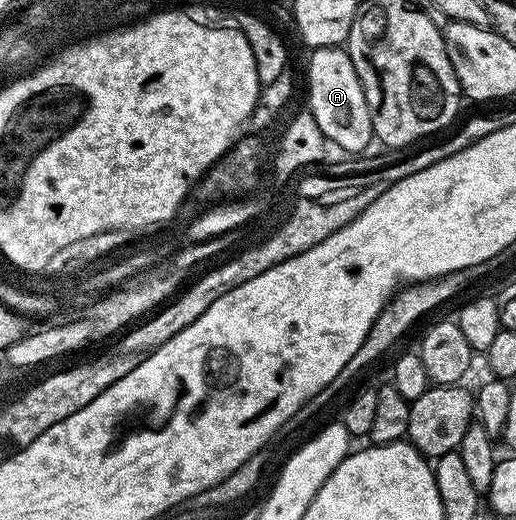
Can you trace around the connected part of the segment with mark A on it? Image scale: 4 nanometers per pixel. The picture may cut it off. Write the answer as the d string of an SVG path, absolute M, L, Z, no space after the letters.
M341 46L316 47L309 54L310 64L306 67L306 91L310 94L308 110L324 139L331 144L334 142L342 151L364 150L374 139L374 126L350 54Z

